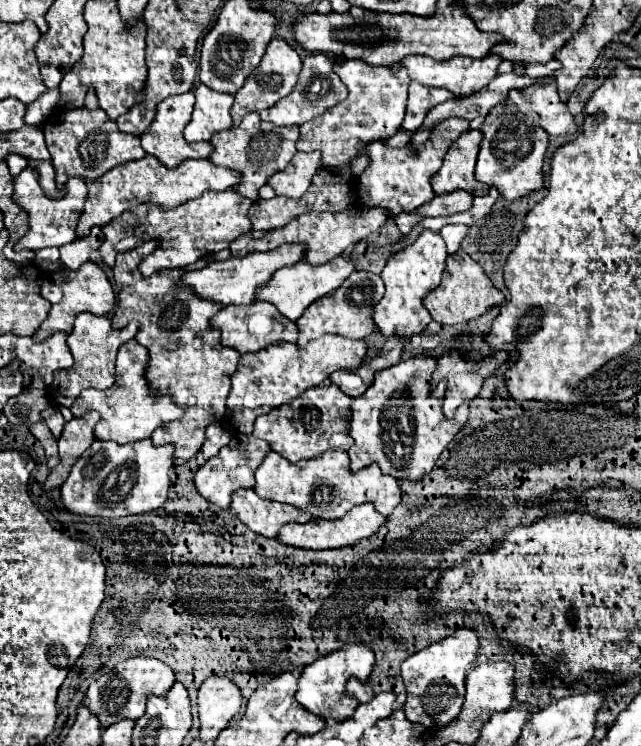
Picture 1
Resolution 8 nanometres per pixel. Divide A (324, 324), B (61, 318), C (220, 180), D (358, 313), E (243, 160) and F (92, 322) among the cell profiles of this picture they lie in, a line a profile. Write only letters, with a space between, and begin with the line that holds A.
A D
B
C
E
F

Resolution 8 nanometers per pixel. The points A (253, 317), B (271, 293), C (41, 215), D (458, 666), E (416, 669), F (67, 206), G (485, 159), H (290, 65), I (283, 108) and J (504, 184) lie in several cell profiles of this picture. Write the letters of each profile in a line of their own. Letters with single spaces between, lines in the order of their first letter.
A
B
C F
D E
G J
H
I

